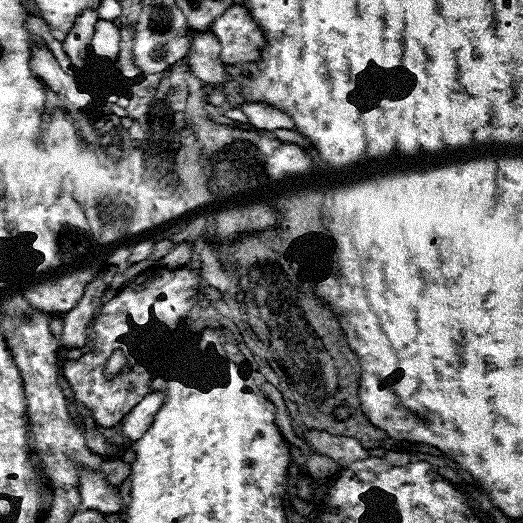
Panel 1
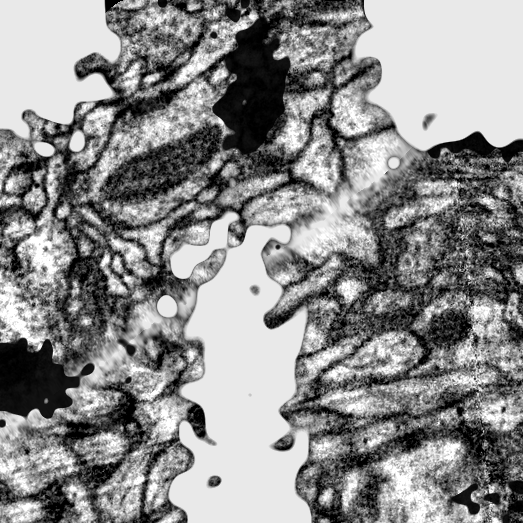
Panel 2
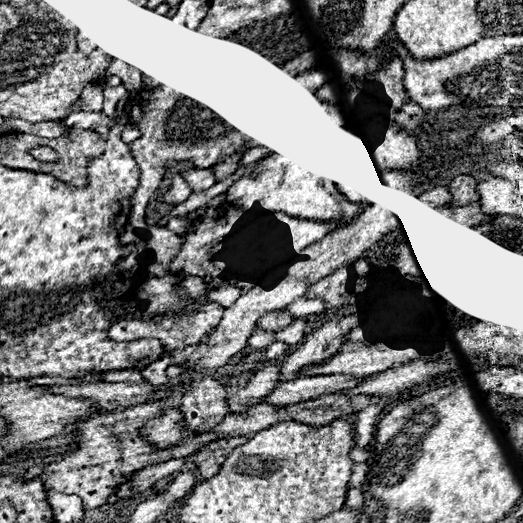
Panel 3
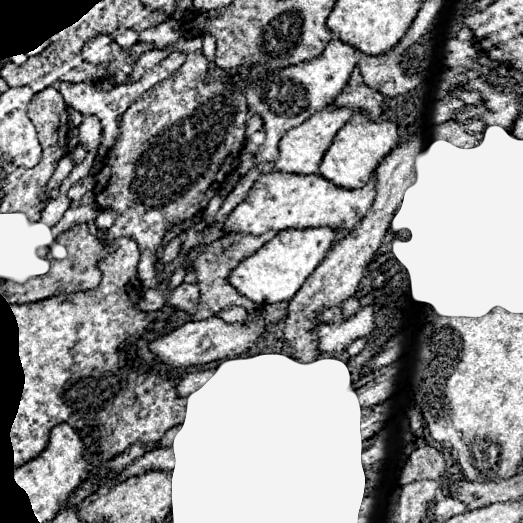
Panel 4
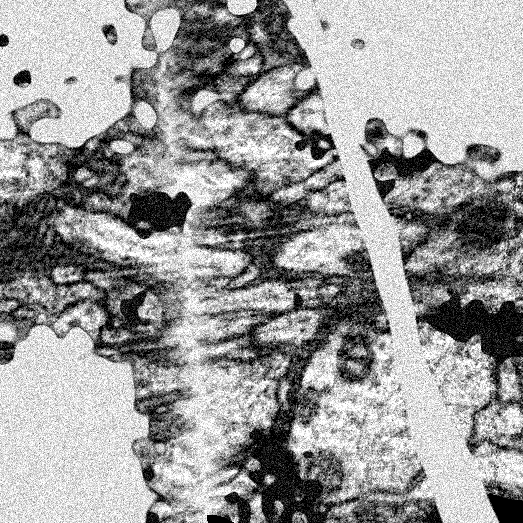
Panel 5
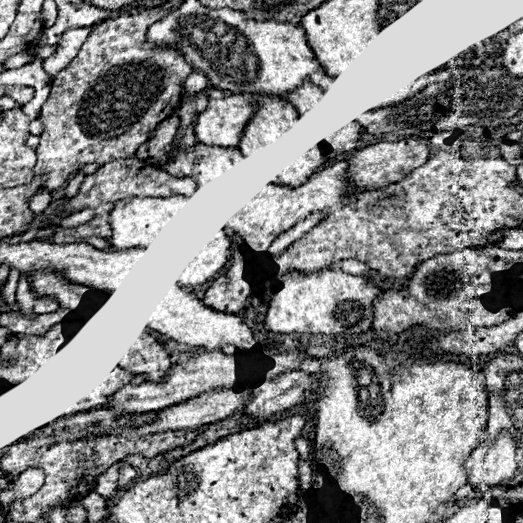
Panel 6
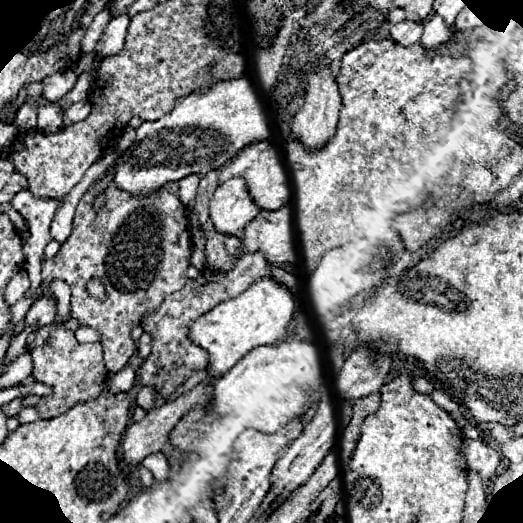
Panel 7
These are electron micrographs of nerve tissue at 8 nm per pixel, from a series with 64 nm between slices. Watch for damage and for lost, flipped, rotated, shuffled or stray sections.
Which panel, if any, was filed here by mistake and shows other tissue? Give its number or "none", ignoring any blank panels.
1

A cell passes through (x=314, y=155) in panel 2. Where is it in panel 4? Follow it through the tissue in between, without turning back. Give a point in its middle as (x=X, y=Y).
(x=358, y=96)

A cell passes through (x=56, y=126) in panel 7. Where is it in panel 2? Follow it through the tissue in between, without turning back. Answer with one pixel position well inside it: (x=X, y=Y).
(x=128, y=82)

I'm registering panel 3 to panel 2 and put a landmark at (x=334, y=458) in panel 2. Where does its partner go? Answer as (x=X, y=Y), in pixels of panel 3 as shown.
(x=373, y=409)

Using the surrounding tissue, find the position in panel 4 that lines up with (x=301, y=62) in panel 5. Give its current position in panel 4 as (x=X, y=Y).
(x=300, y=118)

